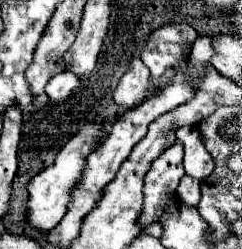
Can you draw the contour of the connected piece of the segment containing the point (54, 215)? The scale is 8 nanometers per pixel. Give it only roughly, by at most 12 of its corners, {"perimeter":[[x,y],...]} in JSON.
{"perimeter":[[89,122],[27,184],[27,224],[49,232],[67,212],[87,154],[107,130]]}

